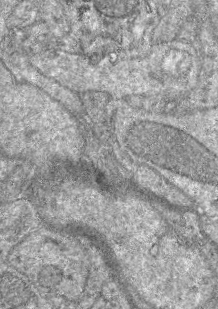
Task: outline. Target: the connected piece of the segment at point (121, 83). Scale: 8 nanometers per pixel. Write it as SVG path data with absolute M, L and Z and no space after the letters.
M178 39L153 44L147 55L137 58L116 58L116 54L112 52L99 52L97 55L68 53L47 46L39 54L29 55L29 61L43 75L78 94L88 91L100 91L106 92L114 99L125 99L132 95L157 95L169 101L181 98L197 86L202 65L201 57L193 44Z

